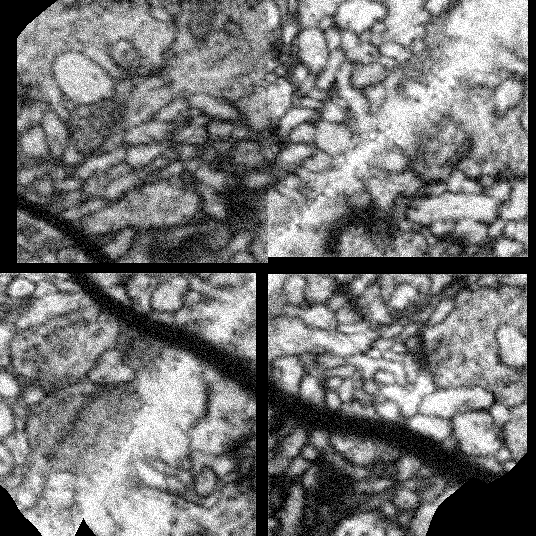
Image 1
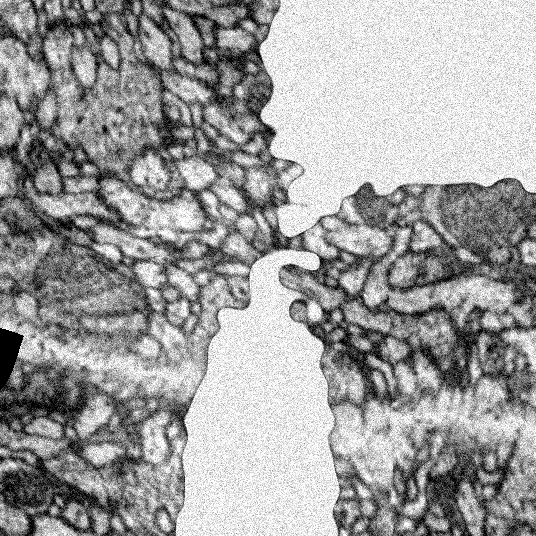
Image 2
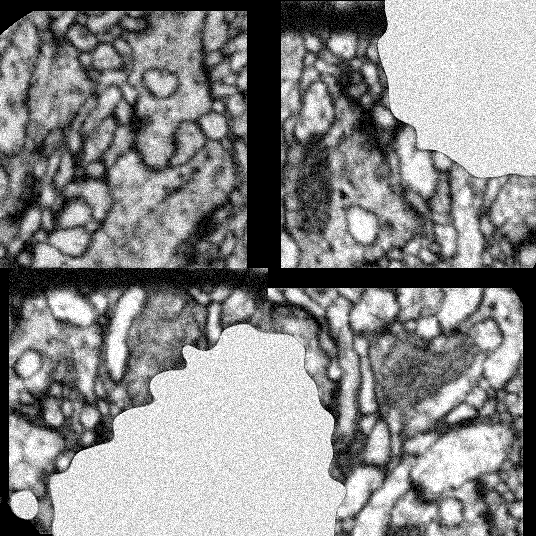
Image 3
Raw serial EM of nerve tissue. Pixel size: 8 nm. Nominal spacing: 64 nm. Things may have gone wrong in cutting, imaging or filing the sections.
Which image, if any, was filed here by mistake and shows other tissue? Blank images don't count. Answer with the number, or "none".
none

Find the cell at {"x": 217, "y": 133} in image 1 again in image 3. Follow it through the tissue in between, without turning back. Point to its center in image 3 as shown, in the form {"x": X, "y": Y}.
{"x": 73, "y": 241}

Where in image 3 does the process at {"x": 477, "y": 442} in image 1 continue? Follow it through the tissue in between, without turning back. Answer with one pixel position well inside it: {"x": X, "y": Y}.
{"x": 419, "y": 172}

